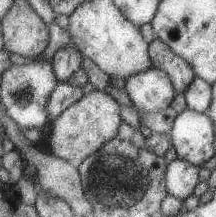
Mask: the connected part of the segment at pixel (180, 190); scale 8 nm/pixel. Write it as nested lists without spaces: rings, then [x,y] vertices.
[[[182,158],[169,162],[164,178],[169,195],[184,201],[190,197],[198,184],[199,169]]]

